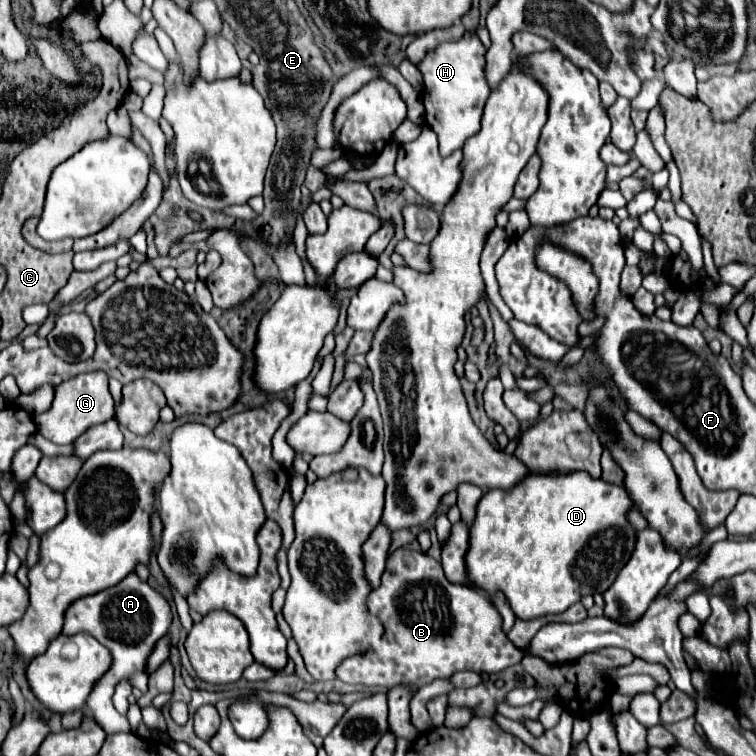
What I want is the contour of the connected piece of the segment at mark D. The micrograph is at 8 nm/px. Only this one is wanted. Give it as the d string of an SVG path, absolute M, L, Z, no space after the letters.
M588 472L560 474L560 478L548 478L548 474L528 474L520 486L512 490L488 490L482 494L476 510L476 520L470 528L470 550L466 554L468 576L474 586L486 594L502 590L510 602L510 608L518 618L530 620L546 614L560 614L568 606L580 602L584 596L600 592L604 594L624 568L636 546L636 528L628 522L632 500L618 484L592 478Z

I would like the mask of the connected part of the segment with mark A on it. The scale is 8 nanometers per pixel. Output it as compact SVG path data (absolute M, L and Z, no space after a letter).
M136 574L126 576L120 584L114 588L108 588L104 592L78 598L74 604L68 606L64 616L64 634L76 634L76 632L88 632L92 634L100 644L104 644L114 658L112 668L108 674L94 686L86 708L90 714L100 722L106 734L116 732L130 732L130 724L126 716L116 711L112 703L114 686L122 678L132 678L132 684L142 692L148 691L148 676L142 672L148 654L152 652L154 644L168 632L172 622L172 610L170 604L160 596L156 590L152 590L146 582L142 582Z

